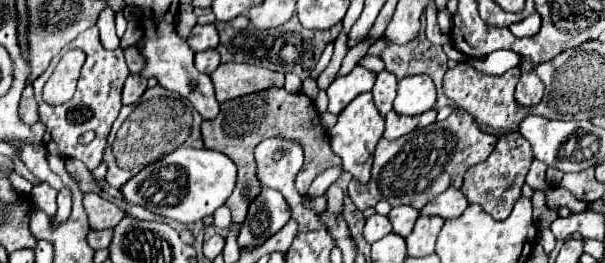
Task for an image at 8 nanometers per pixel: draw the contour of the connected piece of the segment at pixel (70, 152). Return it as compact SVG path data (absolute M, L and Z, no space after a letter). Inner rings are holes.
M93 26L93 28L85 30L83 34L79 34L71 44L81 44L81 50L87 54L87 60L85 60L85 66L83 66L83 72L81 72L75 96L67 104L61 104L61 106L51 106L51 104L43 102L41 88L47 82L47 78L51 76L51 68L55 66L55 58L53 58L51 64L49 64L49 68L33 82L35 100L37 100L37 106L39 106L39 120L45 122L45 138L43 138L45 148L49 152L53 152L53 150L59 152L63 158L77 158L89 170L93 170L101 162L109 128L115 122L115 118L119 116L119 110L123 106L121 104L121 88L123 88L125 78L129 76L129 70L127 70L127 64L125 64L121 48L117 48L117 50L105 50L101 46L97 26ZM85 130L93 130L95 132L95 140L91 144L83 146L83 144L79 144L77 138Z

